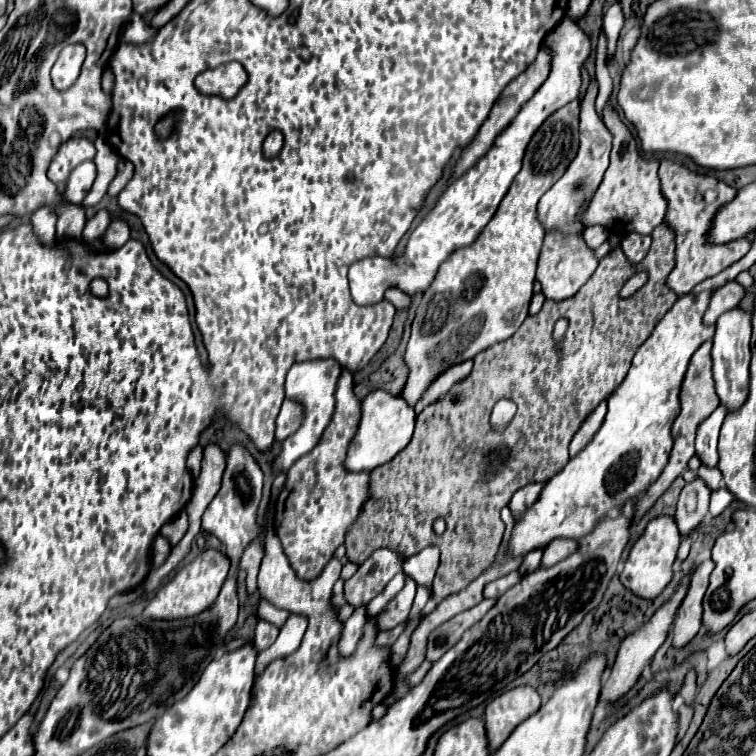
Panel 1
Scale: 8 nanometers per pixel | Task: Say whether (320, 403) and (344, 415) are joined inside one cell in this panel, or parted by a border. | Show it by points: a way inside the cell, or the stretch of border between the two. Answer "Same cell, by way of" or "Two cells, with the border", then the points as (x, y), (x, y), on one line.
Two cells, with the border (287, 472), (297, 460), (304, 459), (316, 447), (326, 427), (330, 424), (335, 411), (336, 387), (342, 369)

